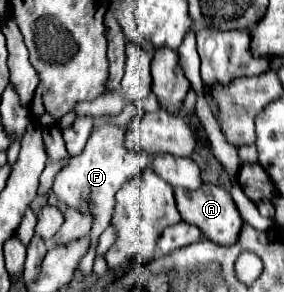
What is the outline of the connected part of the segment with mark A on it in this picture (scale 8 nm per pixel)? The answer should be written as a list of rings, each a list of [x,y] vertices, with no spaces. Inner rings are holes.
[[[206,183],[198,191],[174,189],[174,195],[176,195],[176,207],[178,207],[182,221],[196,225],[206,239],[210,239],[212,243],[222,245],[222,247],[228,247],[238,239],[240,229],[244,225],[244,219],[240,217],[240,211],[232,199],[232,195],[226,189],[212,185],[212,183]]]

